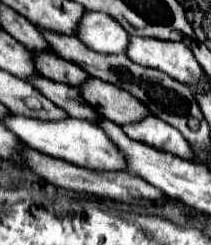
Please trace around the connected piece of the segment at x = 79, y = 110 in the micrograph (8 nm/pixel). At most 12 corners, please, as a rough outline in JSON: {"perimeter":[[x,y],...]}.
{"perimeter":[[35,77],[29,83],[71,117],[101,117],[75,87]]}

